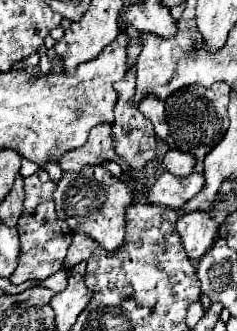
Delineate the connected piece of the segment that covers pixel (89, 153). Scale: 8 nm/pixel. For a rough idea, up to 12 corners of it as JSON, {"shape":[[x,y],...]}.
{"shape":[[96,125],[88,141],[60,167],[78,173],[88,165],[120,161],[110,125]]}

